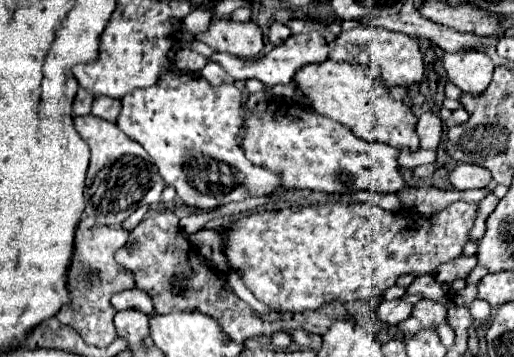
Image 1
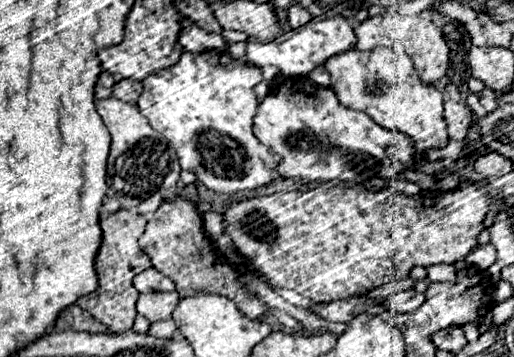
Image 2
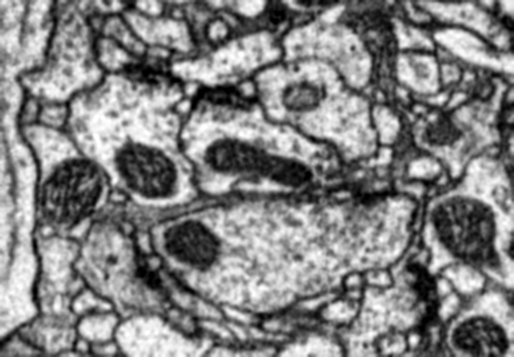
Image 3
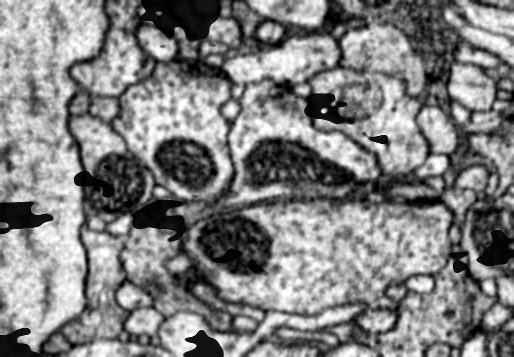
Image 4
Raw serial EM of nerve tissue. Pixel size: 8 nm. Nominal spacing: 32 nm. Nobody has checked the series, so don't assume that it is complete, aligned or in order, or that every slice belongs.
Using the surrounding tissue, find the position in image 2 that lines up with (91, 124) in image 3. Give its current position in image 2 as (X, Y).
(165, 102)

